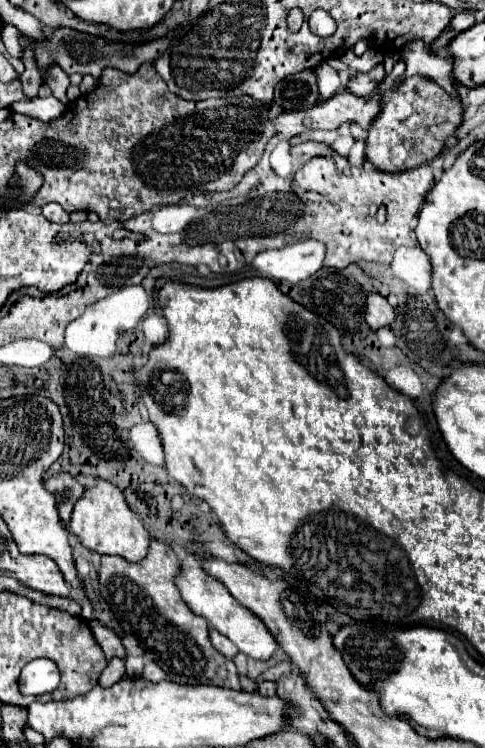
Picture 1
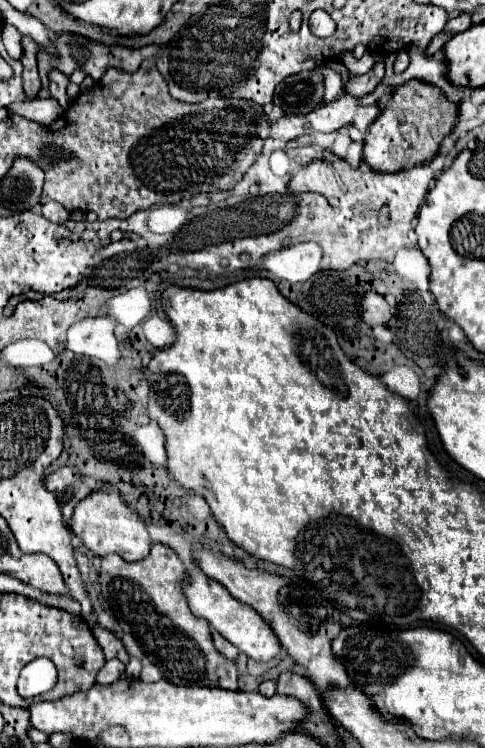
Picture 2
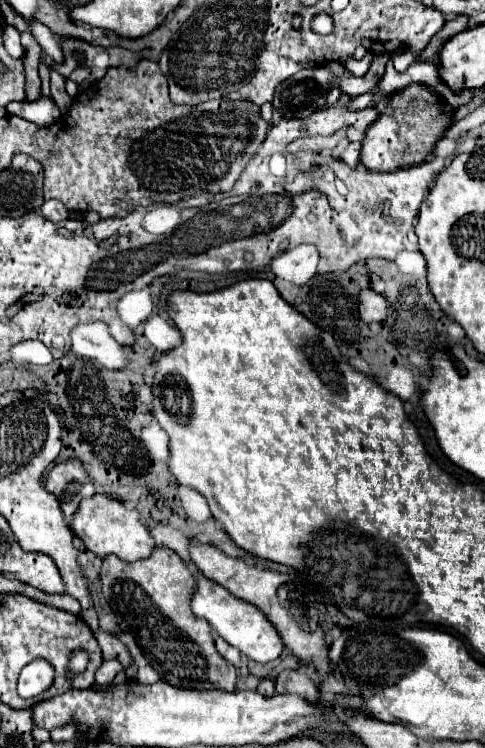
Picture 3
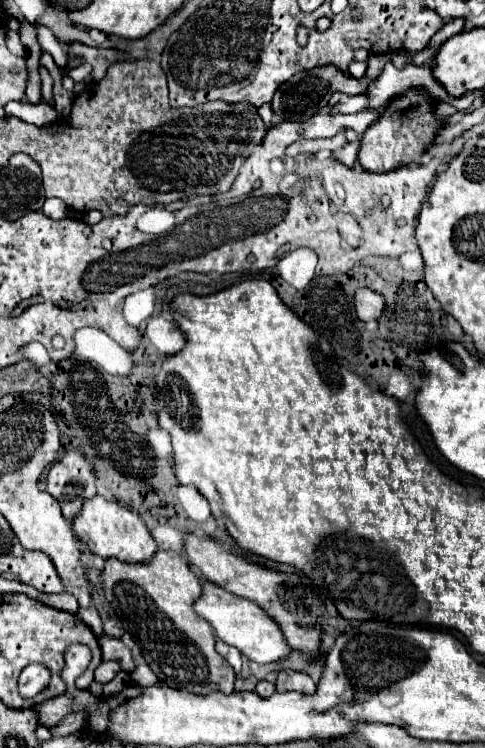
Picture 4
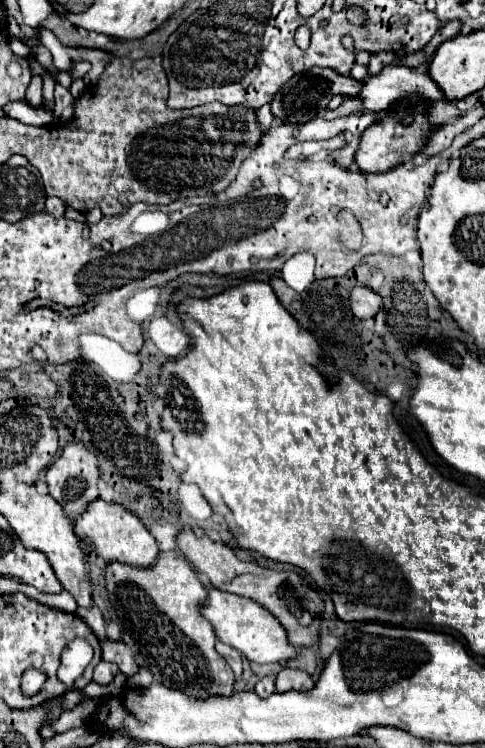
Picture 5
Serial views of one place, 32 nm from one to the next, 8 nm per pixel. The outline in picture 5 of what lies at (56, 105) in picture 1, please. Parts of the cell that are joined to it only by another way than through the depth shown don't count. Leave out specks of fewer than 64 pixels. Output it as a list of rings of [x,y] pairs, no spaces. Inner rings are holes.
[[[18,100],[18,102],[12,102],[12,104],[4,106],[4,112],[6,112],[6,116],[22,120],[24,124],[32,124],[32,126],[44,126],[44,124],[54,122],[52,110],[48,110],[44,104],[42,106],[32,106],[26,100]]]

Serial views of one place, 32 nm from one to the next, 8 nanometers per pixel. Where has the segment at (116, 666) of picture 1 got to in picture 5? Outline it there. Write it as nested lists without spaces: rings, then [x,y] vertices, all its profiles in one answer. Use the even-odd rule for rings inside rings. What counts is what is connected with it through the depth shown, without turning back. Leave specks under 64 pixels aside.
[[[102,660],[102,662],[94,668],[94,682],[106,686],[106,684],[112,682],[112,678],[114,678],[116,674],[118,674],[116,664],[112,664],[112,662],[104,662],[104,660]]]

